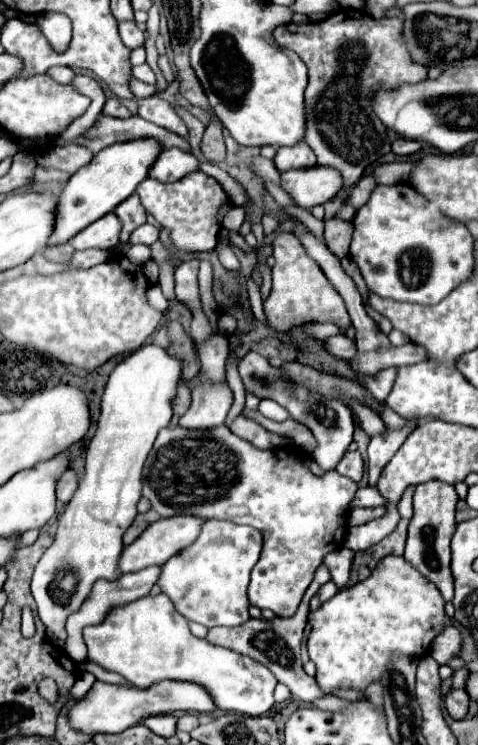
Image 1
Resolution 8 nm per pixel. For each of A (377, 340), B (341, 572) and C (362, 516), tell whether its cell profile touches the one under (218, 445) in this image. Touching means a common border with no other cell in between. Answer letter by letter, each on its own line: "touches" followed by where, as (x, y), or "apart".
A: apart
B: touches (330, 552)
C: touches (347, 517)

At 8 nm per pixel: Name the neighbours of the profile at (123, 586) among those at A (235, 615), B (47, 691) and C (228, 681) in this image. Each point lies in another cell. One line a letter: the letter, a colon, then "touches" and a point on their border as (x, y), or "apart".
A: touches (159, 574)
B: apart
C: touches (104, 618)

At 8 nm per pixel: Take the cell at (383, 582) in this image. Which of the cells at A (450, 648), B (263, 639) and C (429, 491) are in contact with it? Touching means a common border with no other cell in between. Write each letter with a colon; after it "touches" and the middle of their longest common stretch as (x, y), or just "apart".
A: touches (435, 637)
B: touches (319, 685)
C: touches (425, 576)

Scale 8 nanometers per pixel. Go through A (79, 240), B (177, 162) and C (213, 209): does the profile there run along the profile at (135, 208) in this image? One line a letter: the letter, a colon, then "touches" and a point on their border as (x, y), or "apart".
A: touches (120, 223)
B: apart
C: touches (141, 202)

